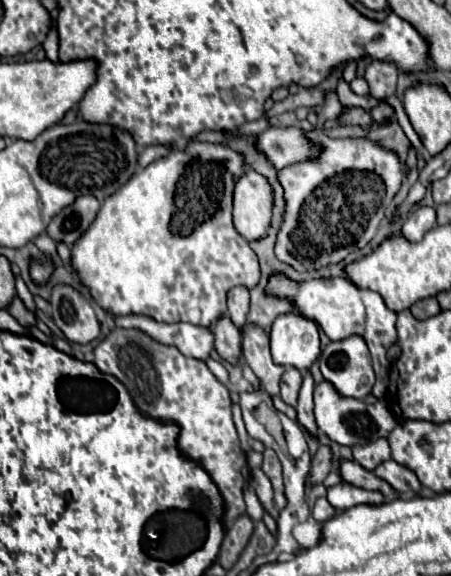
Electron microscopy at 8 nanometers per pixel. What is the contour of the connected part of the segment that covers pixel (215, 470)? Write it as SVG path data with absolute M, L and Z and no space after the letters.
M115 327L97 347L95 347L95 361L99 371L115 375L131 393L135 405L139 411L143 411L149 417L161 419L161 421L175 421L181 427L179 433L179 449L197 461L201 467L205 467L219 487L223 499L225 499L225 517L223 521L229 525L233 523L239 515L245 513L245 501L243 501L243 487L245 479L249 479L249 467L247 467L247 457L241 451L239 445L239 435L231 419L231 399L227 387L207 369L203 361L189 359L179 353L177 347L173 345L161 345L159 341L153 341L147 333L141 333L139 329L121 329Z

